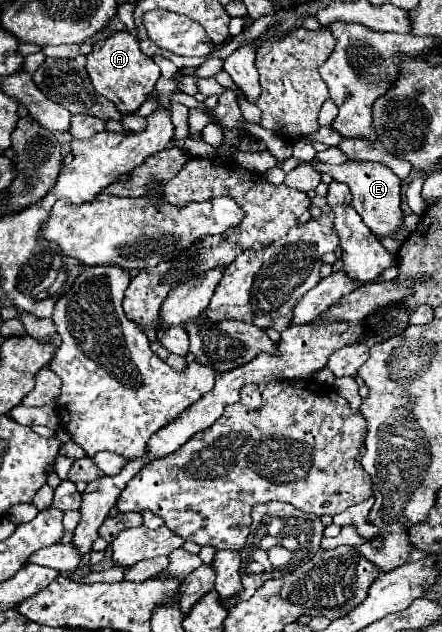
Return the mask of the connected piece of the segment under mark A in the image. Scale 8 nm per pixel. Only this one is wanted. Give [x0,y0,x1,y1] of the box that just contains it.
[86,31,160,113]

